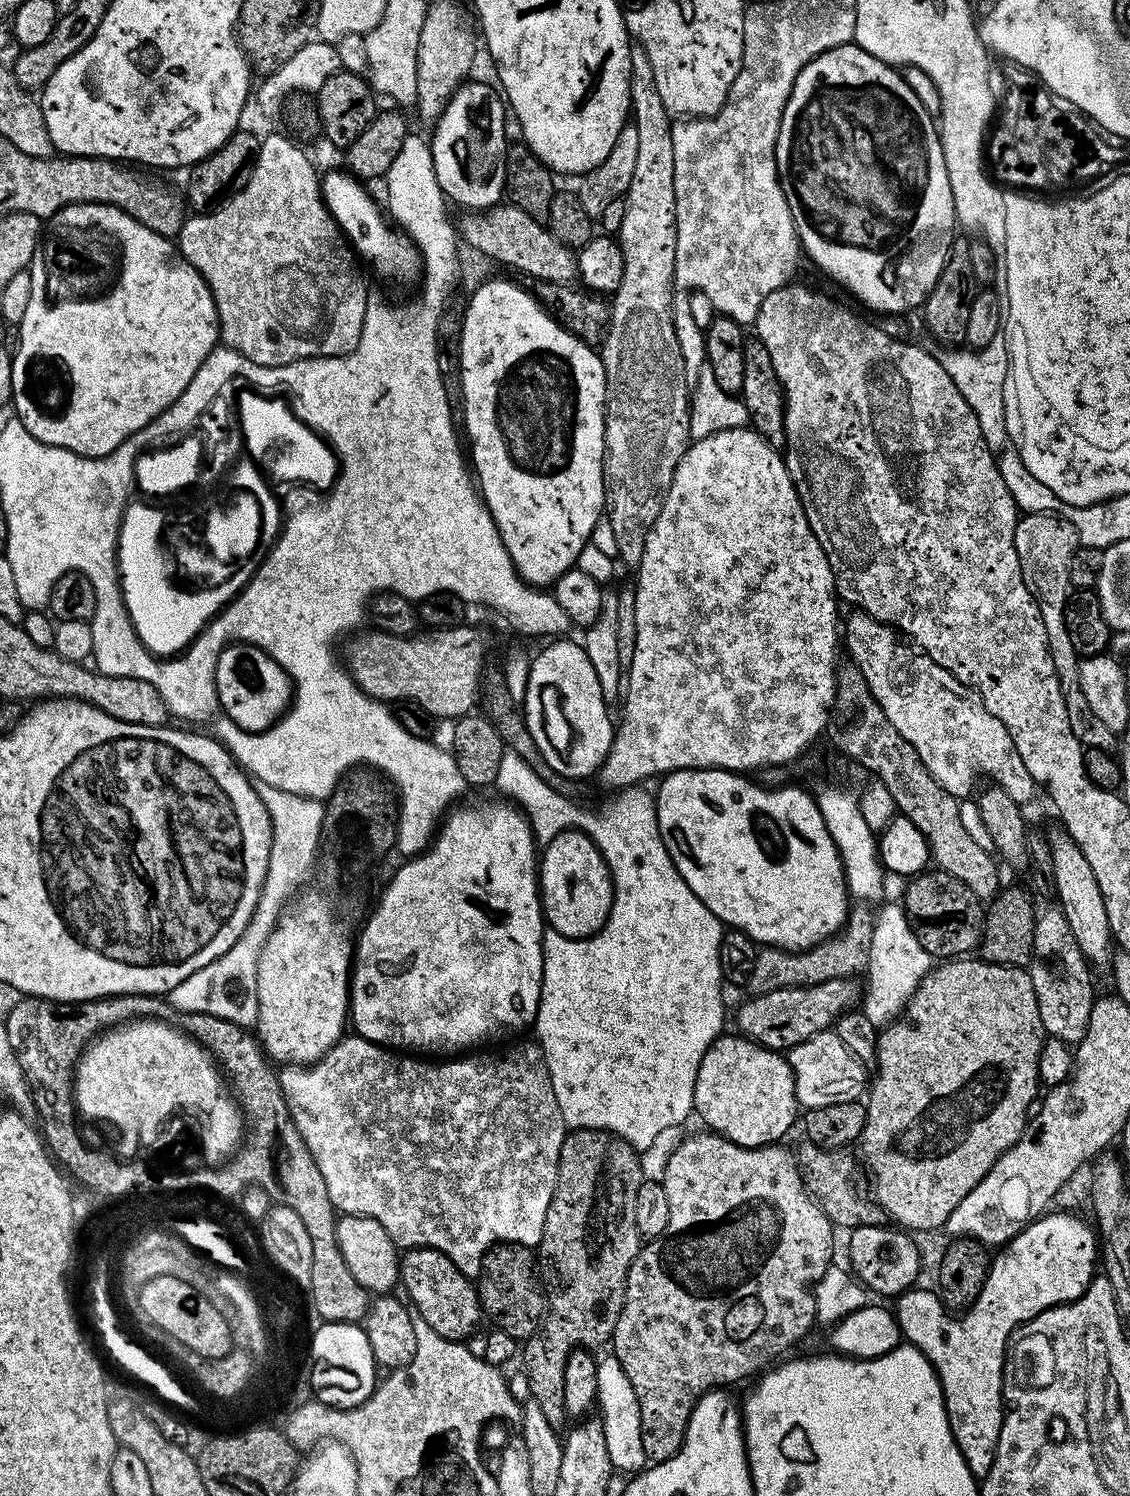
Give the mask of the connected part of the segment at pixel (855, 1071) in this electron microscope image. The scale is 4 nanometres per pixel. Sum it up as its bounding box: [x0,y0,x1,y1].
[786,1030,866,1109]

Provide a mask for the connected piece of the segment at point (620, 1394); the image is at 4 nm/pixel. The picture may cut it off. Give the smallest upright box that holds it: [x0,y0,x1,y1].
[598,1355,649,1474]

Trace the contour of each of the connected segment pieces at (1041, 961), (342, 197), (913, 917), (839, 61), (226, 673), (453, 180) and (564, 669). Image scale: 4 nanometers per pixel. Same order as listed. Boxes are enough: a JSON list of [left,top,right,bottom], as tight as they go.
[[1028,906,1096,1046],[320,170,422,285],[902,870,985,958],[776,42,958,314],[216,642,292,732],[430,78,510,210],[522,638,614,782]]

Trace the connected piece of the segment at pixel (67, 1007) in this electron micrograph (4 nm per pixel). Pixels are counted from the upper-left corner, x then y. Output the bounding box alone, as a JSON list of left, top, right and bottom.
[6,996,169,1173]

